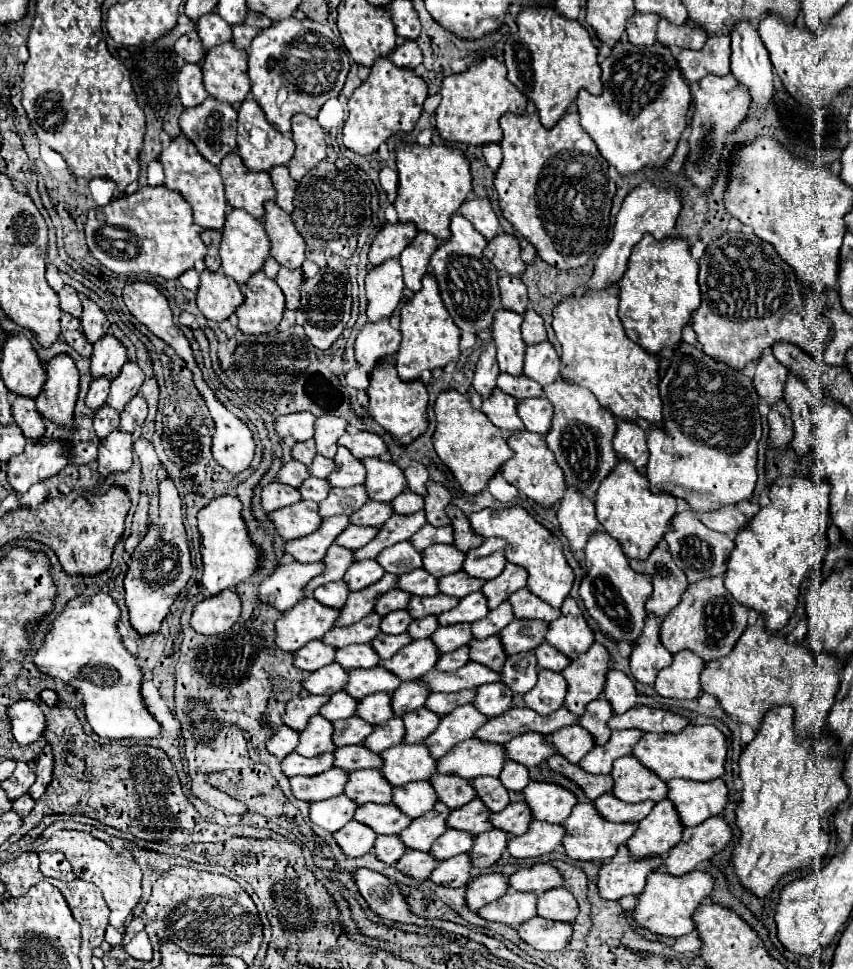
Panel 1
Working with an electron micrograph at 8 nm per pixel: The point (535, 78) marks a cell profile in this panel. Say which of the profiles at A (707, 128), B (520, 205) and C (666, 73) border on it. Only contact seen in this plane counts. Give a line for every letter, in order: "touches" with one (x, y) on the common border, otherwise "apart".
A: apart
B: touches (555, 123)
C: touches (589, 91)

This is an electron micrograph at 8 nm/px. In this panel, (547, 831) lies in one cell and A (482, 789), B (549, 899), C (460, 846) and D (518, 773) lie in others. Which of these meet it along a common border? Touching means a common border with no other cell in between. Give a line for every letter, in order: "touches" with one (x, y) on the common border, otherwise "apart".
A: apart
B: apart
C: apart
D: apart

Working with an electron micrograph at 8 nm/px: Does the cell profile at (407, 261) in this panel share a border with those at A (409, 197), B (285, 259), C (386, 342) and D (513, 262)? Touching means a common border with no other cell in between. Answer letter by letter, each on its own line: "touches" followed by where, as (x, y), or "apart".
A: touches (429, 233)
B: apart
C: apart
D: apart

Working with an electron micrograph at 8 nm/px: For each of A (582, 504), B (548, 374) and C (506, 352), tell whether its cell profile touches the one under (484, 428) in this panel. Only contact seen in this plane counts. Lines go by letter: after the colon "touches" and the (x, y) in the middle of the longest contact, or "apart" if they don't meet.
A: apart
B: apart
C: apart

